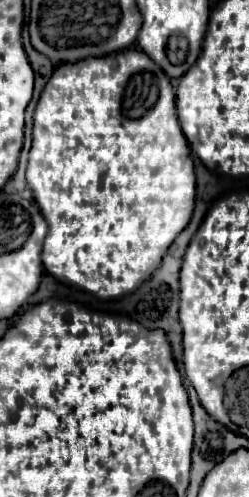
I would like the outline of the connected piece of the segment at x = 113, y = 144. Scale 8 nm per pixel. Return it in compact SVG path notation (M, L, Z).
M129 48L129 50L101 56L101 58L85 58L73 64L61 64L55 68L53 76L45 84L41 98L37 102L33 120L35 120L33 146L31 146L29 164L27 164L27 184L33 192L33 198L43 218L49 224L49 232L47 232L43 252L41 252L45 272L53 274L59 282L65 280L65 282L77 284L85 288L87 292L93 292L99 298L117 298L117 296L133 292L147 278L151 278L151 274L159 268L167 248L177 238L177 234L187 226L195 207L195 166L189 144L177 122L175 90L171 86L171 80L167 78L167 74L163 74L163 70L159 70L159 66L155 66L155 62L151 62L151 58L147 58L147 54L143 54L143 50L137 50L137 48L135 50Z

